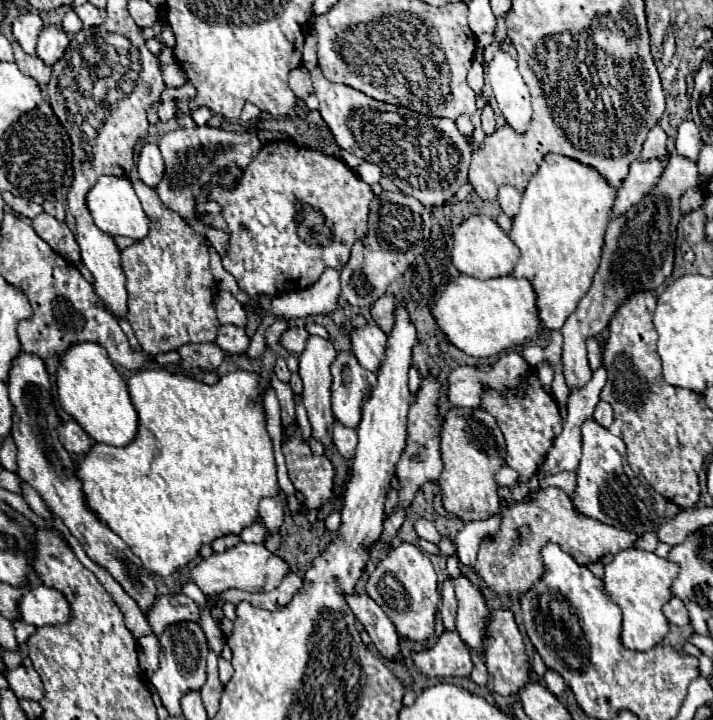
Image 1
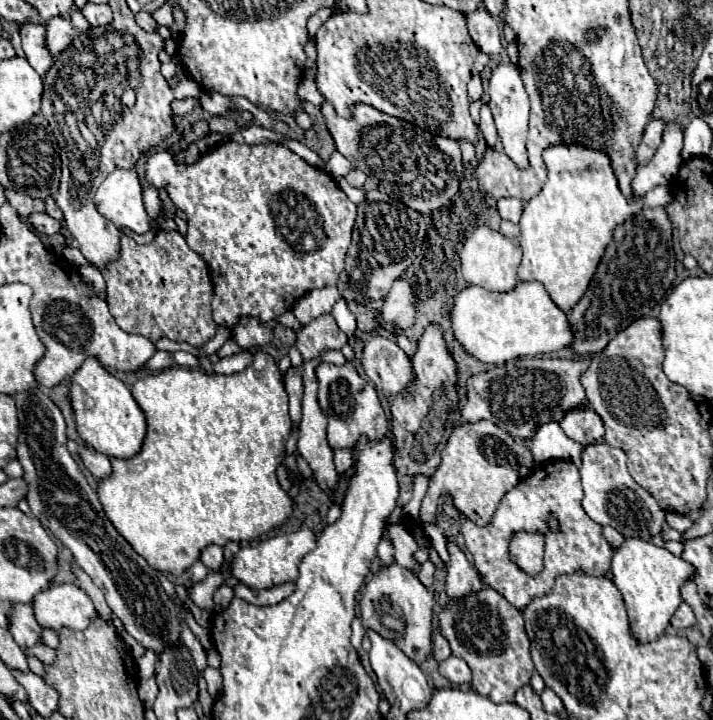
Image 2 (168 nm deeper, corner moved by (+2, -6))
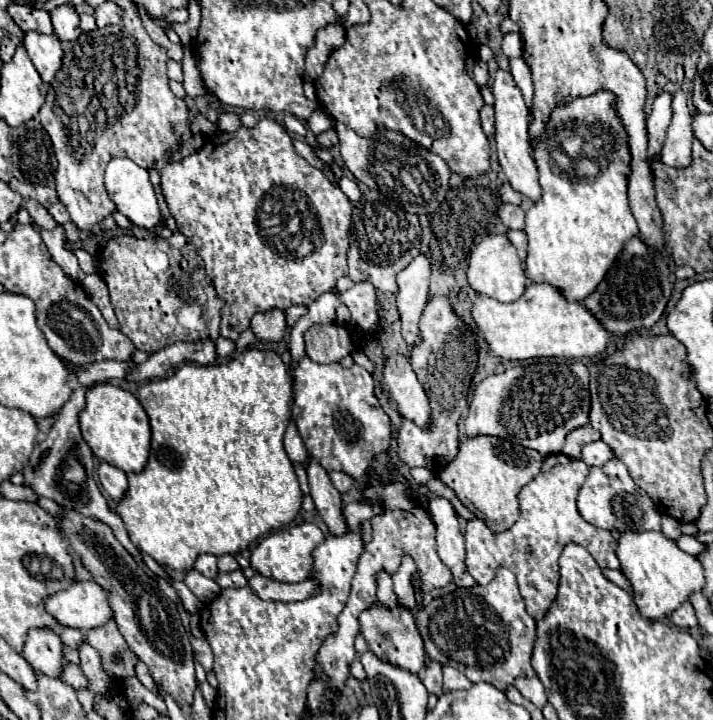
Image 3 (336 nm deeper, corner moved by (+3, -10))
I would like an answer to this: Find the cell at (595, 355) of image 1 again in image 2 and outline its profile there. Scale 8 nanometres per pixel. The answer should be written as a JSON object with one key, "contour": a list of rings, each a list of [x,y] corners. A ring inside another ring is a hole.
{"contour":[[[517,358],[507,366],[475,374],[467,380],[467,404],[461,416],[467,422],[491,420],[507,430],[513,438],[531,440],[535,426],[547,420],[561,420],[563,414],[587,402],[581,386],[581,374],[589,368],[589,360],[561,358]]]}

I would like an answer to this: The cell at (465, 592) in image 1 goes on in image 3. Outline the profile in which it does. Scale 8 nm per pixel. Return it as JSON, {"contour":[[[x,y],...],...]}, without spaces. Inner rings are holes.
{"contour":[[[438,496],[430,500],[432,522],[436,524],[436,542],[438,542],[438,556],[440,560],[452,570],[456,586],[474,586],[476,580],[466,570],[466,552],[464,552],[464,536],[460,532],[458,514],[450,500]]]}

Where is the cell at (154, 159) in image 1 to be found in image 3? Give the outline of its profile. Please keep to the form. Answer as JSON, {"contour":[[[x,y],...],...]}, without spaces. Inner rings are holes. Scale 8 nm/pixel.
{"contour":[[[262,118],[254,128],[240,128],[236,132],[214,132],[210,134],[210,138],[206,140],[206,144],[190,154],[188,158],[180,160],[180,162],[170,162],[160,170],[162,176],[162,194],[166,198],[166,204],[170,208],[170,214],[176,220],[178,230],[188,236],[194,246],[196,252],[200,254],[200,258],[206,264],[206,272],[212,278],[214,286],[216,286],[216,294],[226,302],[224,310],[222,310],[222,326],[220,326],[220,336],[236,340],[240,336],[240,332],[244,332],[250,326],[250,320],[256,312],[264,312],[270,308],[290,308],[294,304],[312,304],[320,294],[330,292],[336,286],[336,280],[348,274],[348,264],[346,264],[346,252],[348,252],[348,232],[350,232],[350,216],[352,216],[352,204],[348,200],[348,196],[338,188],[338,184],[332,184],[328,180],[328,176],[310,166],[302,156],[296,154],[296,150],[292,150],[292,138],[286,132],[286,128],[274,120],[274,118]]]}

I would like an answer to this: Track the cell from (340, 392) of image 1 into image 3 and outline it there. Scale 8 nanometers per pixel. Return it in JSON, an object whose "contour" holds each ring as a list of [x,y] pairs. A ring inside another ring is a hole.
{"contour":[[[304,356],[290,372],[294,380],[292,420],[310,452],[310,456],[330,474],[334,470],[360,480],[374,456],[386,452],[392,440],[388,414],[374,396],[374,378],[358,364],[344,368],[336,364],[318,364]]]}

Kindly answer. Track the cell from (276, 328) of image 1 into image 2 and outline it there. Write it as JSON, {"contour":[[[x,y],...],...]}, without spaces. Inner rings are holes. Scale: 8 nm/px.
{"contour":[[[259,352],[245,372],[231,376],[167,368],[139,378],[131,394],[145,414],[147,436],[143,448],[133,458],[111,458],[111,474],[99,478],[97,496],[111,524],[151,568],[181,576],[199,560],[205,546],[225,546],[229,540],[253,542],[291,516],[293,502],[281,490],[275,474],[285,454],[291,418],[281,372],[271,356]]]}

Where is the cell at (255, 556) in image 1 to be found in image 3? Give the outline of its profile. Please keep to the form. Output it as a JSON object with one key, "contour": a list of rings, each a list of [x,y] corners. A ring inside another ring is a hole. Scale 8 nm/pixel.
{"contour":[[[298,524],[286,530],[280,530],[276,534],[266,536],[256,550],[252,552],[250,566],[260,572],[266,578],[274,578],[280,582],[302,582],[308,576],[312,576],[314,564],[312,564],[312,552],[314,548],[324,542],[324,532],[316,524]]]}

